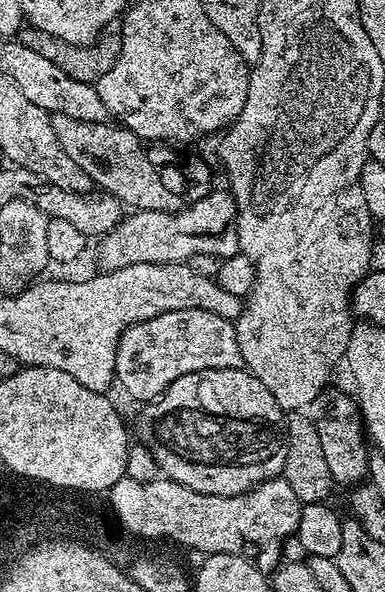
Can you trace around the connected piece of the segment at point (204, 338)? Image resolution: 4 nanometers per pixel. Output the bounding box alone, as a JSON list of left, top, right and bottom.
[116,310,243,404]

